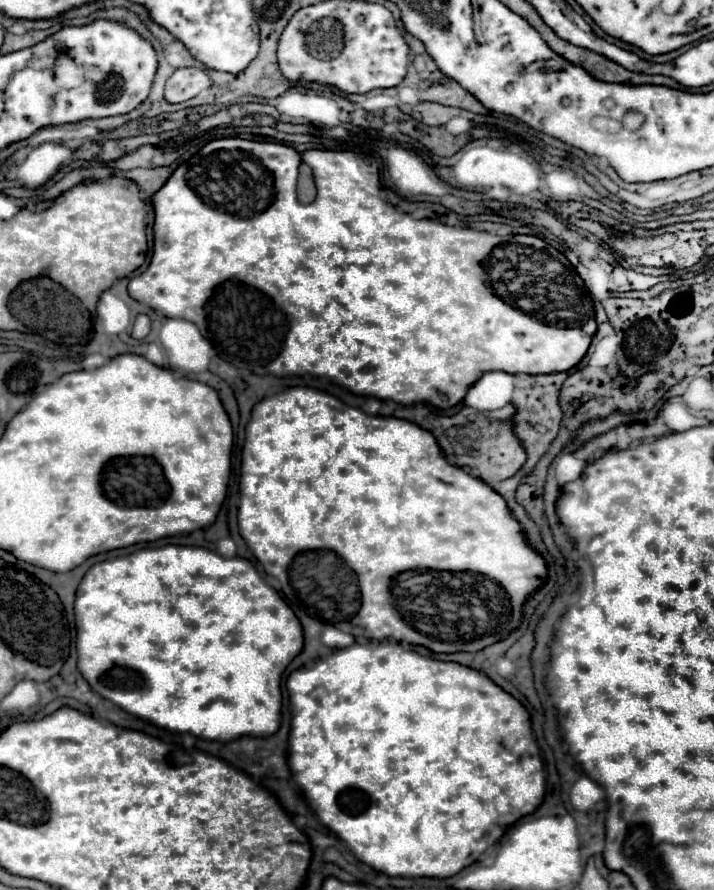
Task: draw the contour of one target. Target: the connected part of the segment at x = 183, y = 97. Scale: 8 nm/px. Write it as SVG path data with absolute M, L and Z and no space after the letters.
M184 67L176 69L174 75L166 81L166 101L182 103L196 97L200 91L208 89L212 79L204 69L198 67Z

